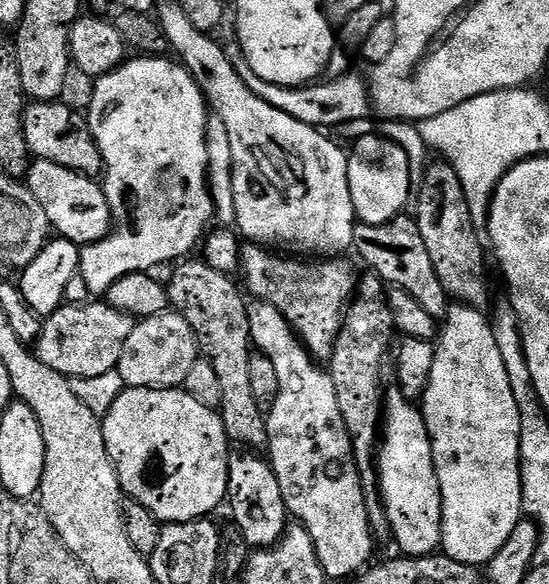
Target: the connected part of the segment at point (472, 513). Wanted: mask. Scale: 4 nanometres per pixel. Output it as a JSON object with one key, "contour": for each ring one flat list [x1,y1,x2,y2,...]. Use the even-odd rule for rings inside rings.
{"contour":[[453,302,448,308,446,322,439,328,438,338,434,346,434,369,430,369,430,385,426,385,426,393,422,400,424,424,430,437,434,469,438,473,438,485,442,493,442,533,440,542,443,554,454,557,454,561,462,561,466,565,480,567,486,565,506,545,510,533,522,518,522,481,520,480,520,410,518,401,514,401,514,389,510,389,510,377,506,373,506,364,502,361,502,349,498,349,498,341,494,341,494,329,489,316,476,307,467,307,464,303]]}

